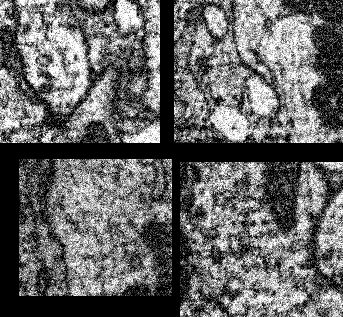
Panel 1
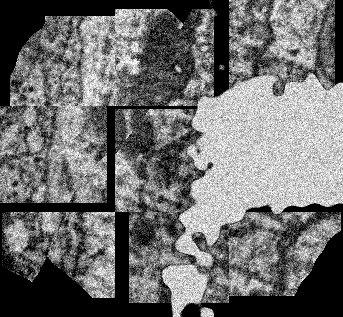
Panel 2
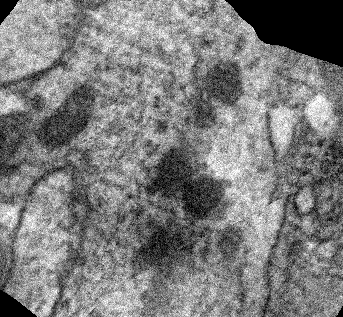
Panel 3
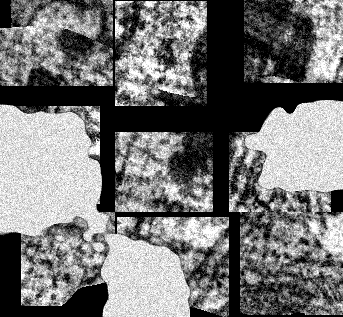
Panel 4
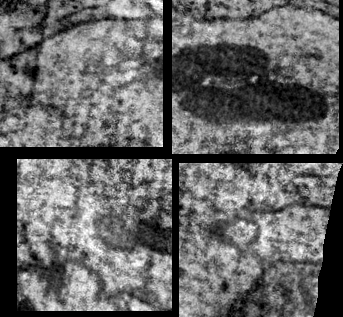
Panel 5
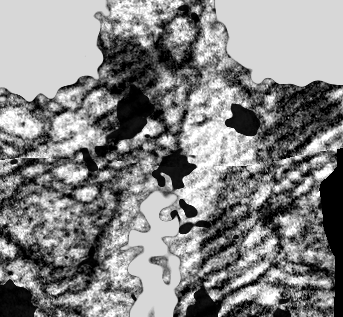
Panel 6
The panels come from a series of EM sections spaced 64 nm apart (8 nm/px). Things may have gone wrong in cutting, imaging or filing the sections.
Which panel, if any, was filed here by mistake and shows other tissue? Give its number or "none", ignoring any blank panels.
6

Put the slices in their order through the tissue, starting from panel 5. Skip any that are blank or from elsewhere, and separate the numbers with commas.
5, 4, 2, 3, 1

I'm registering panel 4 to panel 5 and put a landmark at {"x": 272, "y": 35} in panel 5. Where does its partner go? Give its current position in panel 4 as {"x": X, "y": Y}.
{"x": 335, "y": 21}

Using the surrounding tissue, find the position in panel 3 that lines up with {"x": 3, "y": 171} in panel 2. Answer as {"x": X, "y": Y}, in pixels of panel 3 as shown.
{"x": 337, "y": 172}

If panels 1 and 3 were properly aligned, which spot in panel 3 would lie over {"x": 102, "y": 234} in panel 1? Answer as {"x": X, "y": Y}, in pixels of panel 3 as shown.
{"x": 222, "y": 261}

